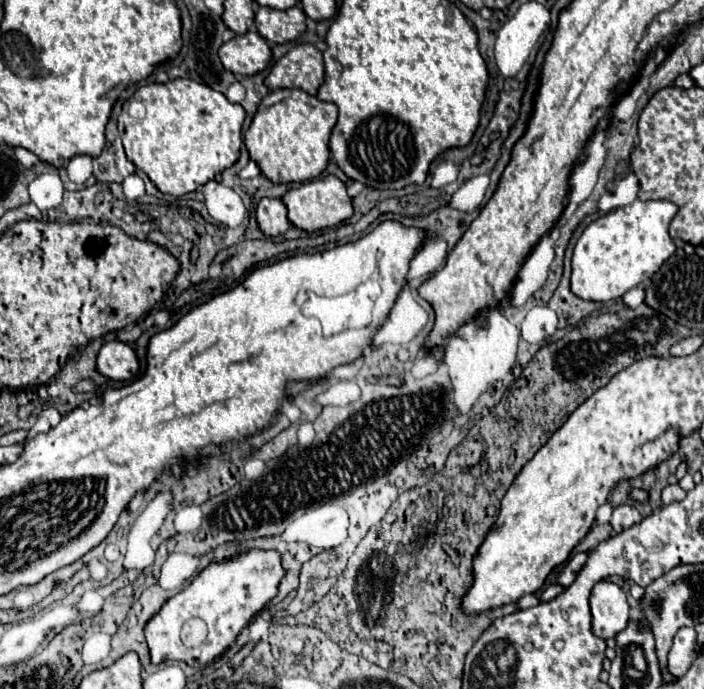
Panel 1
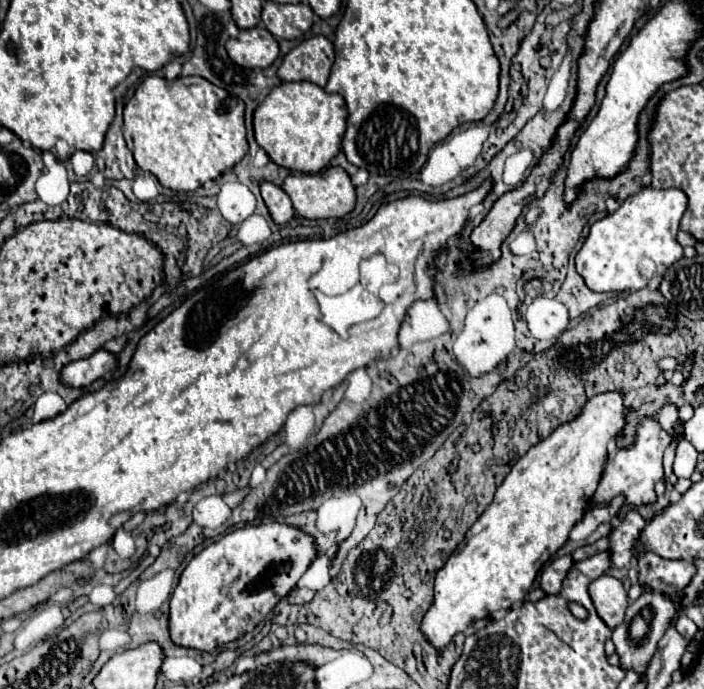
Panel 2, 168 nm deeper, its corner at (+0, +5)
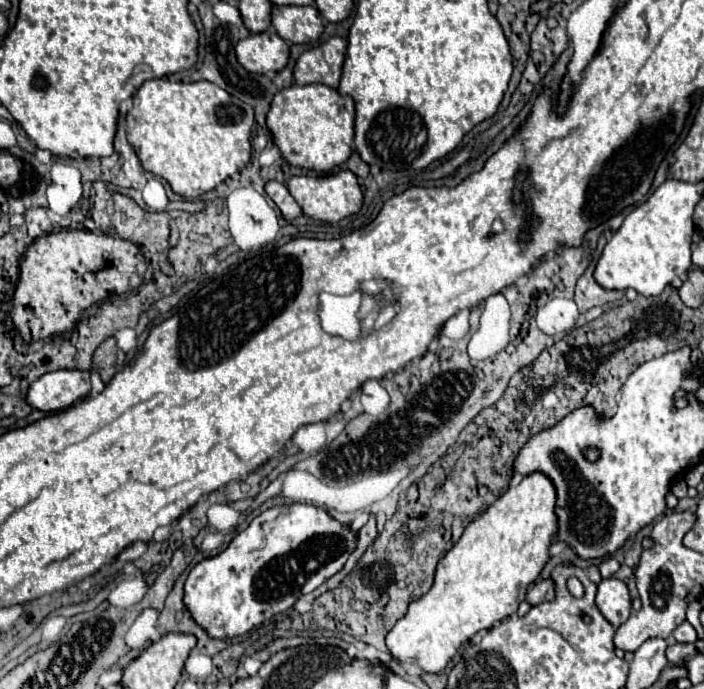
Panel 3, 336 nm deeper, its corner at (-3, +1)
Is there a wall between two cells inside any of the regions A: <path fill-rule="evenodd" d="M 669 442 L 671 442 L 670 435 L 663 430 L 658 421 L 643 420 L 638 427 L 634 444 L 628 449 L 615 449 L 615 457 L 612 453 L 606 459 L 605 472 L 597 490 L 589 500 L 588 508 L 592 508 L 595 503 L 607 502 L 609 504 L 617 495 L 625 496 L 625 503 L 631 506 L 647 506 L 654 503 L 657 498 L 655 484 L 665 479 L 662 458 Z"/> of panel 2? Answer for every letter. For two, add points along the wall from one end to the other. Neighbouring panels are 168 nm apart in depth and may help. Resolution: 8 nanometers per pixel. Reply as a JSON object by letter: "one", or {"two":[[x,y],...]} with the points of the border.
{"A":"one"}

